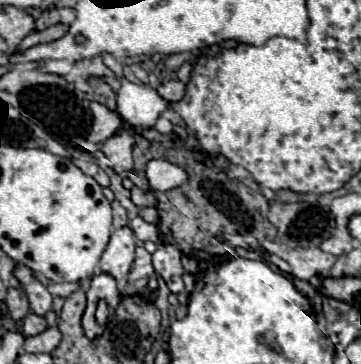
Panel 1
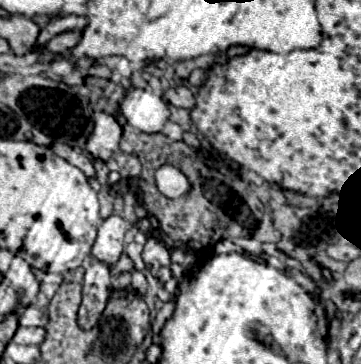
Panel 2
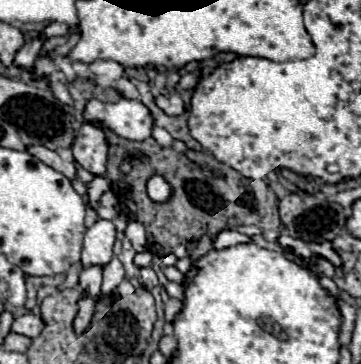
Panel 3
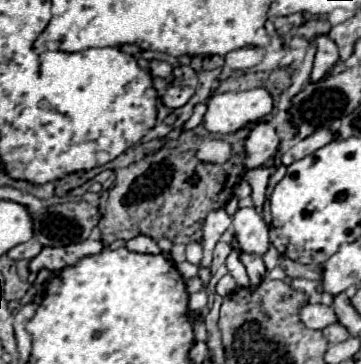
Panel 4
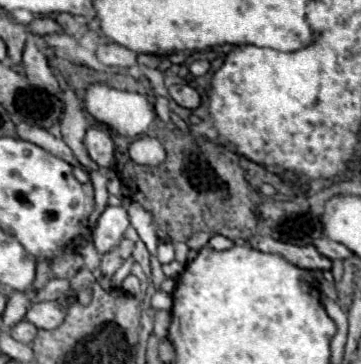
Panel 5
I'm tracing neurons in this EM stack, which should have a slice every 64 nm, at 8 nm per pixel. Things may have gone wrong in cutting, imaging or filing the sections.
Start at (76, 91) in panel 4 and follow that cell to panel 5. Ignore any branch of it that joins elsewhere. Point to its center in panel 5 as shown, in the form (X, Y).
(301, 109)

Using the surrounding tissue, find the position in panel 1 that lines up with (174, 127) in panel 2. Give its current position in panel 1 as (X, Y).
(164, 120)

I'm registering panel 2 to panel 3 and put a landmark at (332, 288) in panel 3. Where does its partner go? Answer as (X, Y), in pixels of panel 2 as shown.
(322, 296)

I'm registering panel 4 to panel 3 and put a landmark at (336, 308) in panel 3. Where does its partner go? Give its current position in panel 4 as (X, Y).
(34, 316)

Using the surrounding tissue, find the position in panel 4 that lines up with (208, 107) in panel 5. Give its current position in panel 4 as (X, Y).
(152, 107)

